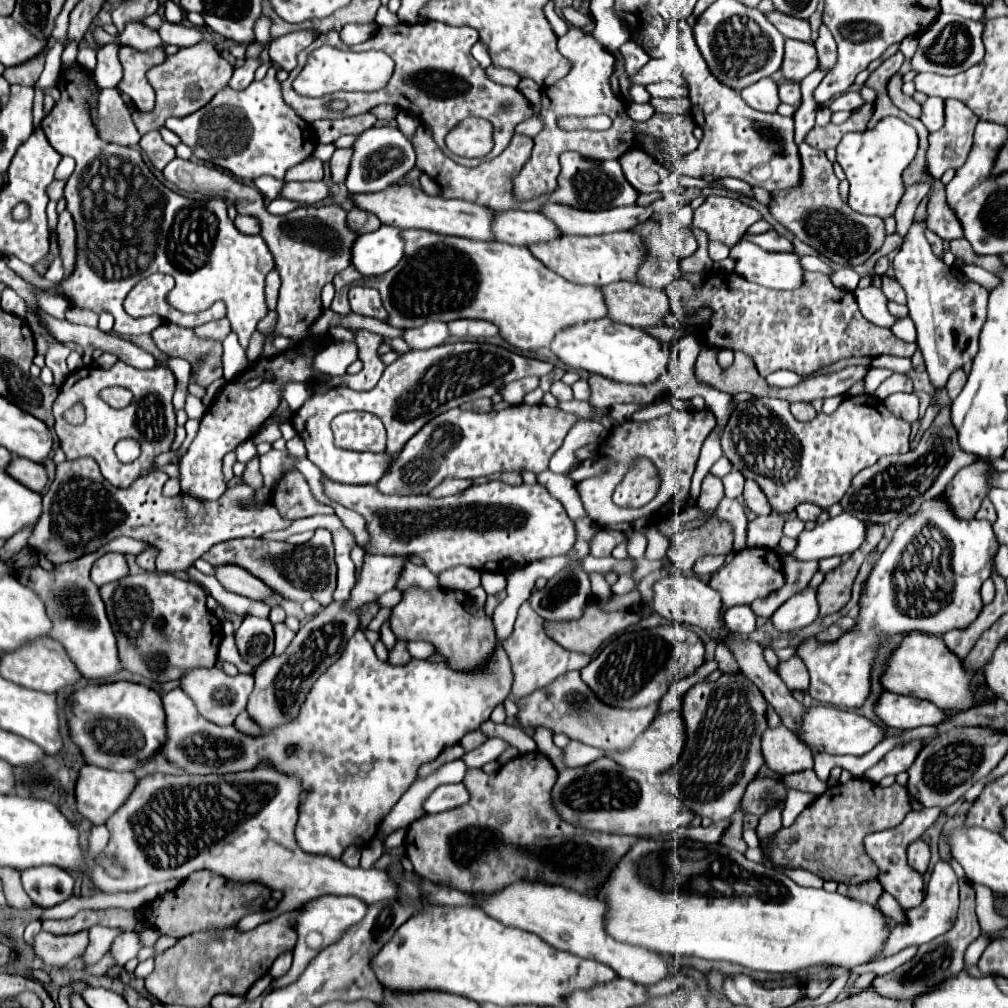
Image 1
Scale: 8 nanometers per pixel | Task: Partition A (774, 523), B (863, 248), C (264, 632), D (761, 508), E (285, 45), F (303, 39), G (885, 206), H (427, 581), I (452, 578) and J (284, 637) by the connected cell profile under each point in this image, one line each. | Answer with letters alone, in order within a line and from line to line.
A
B
C
D
E F
G
H
I
J

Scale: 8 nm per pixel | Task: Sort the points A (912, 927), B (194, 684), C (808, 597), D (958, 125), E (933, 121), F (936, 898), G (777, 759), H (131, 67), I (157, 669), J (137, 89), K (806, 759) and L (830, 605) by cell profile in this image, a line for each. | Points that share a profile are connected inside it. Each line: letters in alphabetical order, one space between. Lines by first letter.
A F
B
C
D
E
G K
H J
I
L

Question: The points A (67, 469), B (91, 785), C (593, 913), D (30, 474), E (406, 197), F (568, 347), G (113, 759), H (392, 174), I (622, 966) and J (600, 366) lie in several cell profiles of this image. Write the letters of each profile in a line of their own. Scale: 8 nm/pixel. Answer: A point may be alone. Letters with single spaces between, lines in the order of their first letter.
A
B
C I
D
E
F J
G
H

